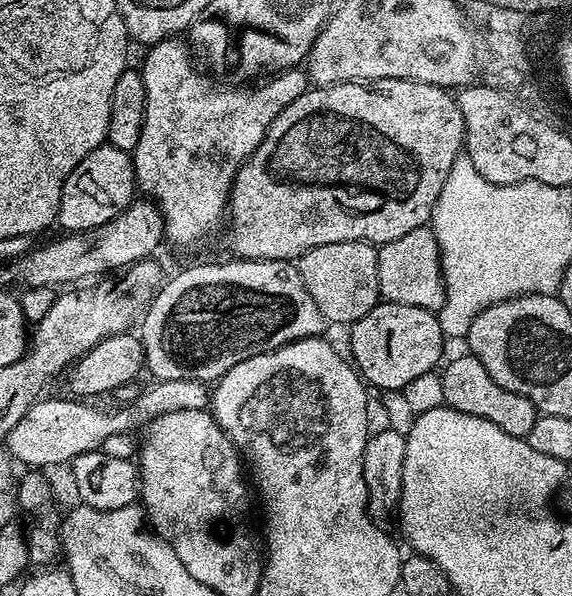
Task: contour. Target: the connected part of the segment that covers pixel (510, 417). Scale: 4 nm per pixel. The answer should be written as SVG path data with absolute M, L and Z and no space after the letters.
M463 352L459 358L448 362L440 370L442 381L440 398L445 405L452 407L456 412L468 412L468 416L480 416L480 420L492 420L492 424L496 424L496 428L504 428L508 436L525 439L528 432L532 432L532 424L536 424L539 416L532 400L516 392L508 392L508 388L500 388L500 384L496 384L496 380L488 376L488 368L480 364L475 354Z

